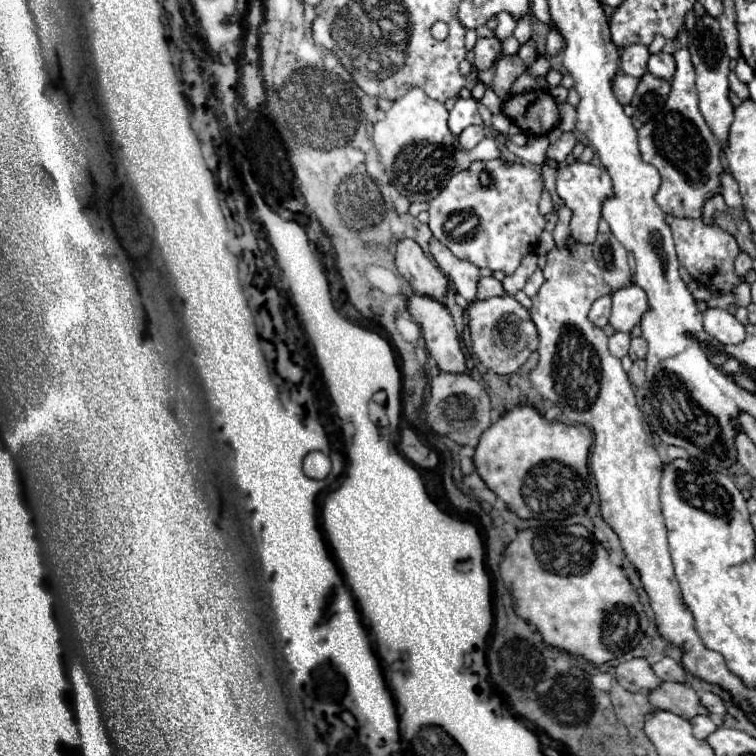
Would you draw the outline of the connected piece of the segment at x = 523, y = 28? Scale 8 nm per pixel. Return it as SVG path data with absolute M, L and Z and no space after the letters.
M530 12L522 16L522 20L518 22L518 26L516 26L516 30L514 30L514 36L516 36L516 40L518 40L520 46L532 38L532 20L530 20Z

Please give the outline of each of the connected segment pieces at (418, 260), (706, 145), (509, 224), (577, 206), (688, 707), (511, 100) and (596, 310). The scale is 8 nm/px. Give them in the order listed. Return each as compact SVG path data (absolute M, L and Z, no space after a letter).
M400 240L396 248L396 266L400 276L420 296L430 296L444 304L450 290L450 282L444 272L430 262L422 248L414 240Z
M688 48L674 52L676 74L672 78L672 92L664 108L664 124L644 124L638 130L642 158L656 166L662 184L656 194L660 208L672 216L702 216L702 206L710 194L720 190L720 144L714 140L706 120L698 110L698 94L694 86L694 66Z
M490 160L490 162L474 162L468 170L452 176L450 184L430 202L430 230L438 242L442 242L456 258L468 260L478 268L502 270L512 274L522 258L536 250L538 238L544 230L544 216L538 212L542 196L542 176L536 168L514 164L506 160Z
M584 162L560 166L560 170L556 174L556 192L564 200L564 204L568 208L572 208L572 212L574 212L572 222L570 222L572 238L578 242L584 242L584 244L594 242L596 234L598 234L598 222L602 218L602 204L614 196L614 188L612 188L612 180L610 180L608 172L600 166L584 164Z
M662 682L654 692L648 694L648 700L658 710L672 712L684 720L692 720L698 714L710 716L710 712L700 702L700 694L686 684Z
M550 90L512 94L502 102L502 114L526 136L544 136L560 122L560 108Z
M602 296L598 298L594 304L592 304L592 310L590 310L590 320L604 328L608 324L608 318L610 318L610 308L612 308L612 298L610 296Z

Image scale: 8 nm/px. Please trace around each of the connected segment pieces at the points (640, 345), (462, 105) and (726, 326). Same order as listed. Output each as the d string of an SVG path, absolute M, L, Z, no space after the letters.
M632 338L630 358L632 358L632 360L642 360L642 358L646 358L646 352L648 352L646 340L644 340L644 338Z
M472 96L470 98L458 98L456 106L450 110L450 120L448 120L448 128L454 134L460 134L468 126L484 126L482 114L480 114L478 104Z
M708 308L704 312L704 328L722 344L740 344L746 338L744 326L722 308Z

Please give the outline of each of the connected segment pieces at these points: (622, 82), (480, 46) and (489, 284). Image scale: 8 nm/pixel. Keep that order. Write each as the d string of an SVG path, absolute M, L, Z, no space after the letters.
M618 74L616 80L614 80L614 94L616 94L616 98L622 106L630 104L630 100L634 98L636 88L638 88L638 78L634 78L634 76Z
M492 36L492 38L478 38L478 42L474 46L476 68L478 70L492 68L494 66L494 58L498 58L498 54L500 54L500 46L502 46L502 42L496 36Z
M490 276L490 278L480 278L478 296L480 296L482 300L486 300L486 298L494 298L494 296L508 296L508 294L506 294L502 282L496 280L494 276Z

